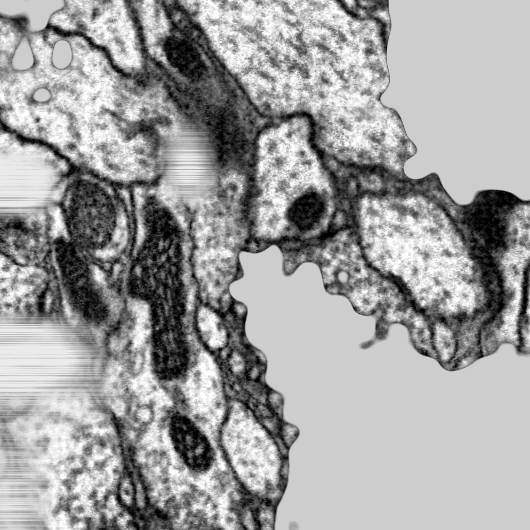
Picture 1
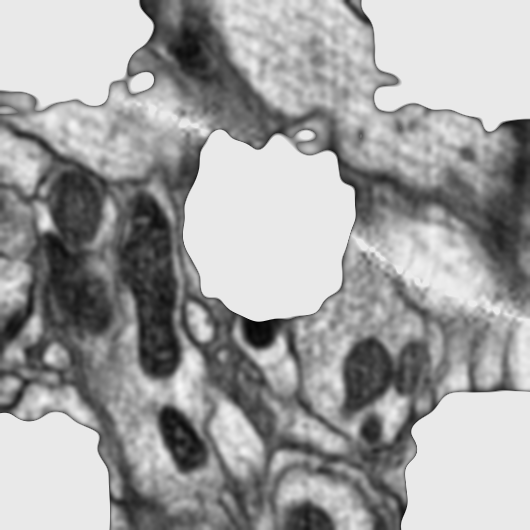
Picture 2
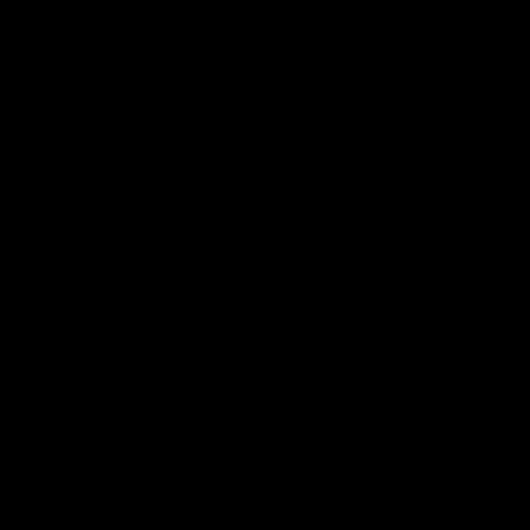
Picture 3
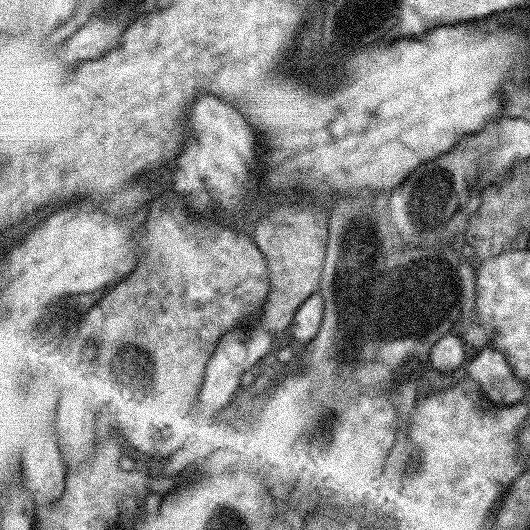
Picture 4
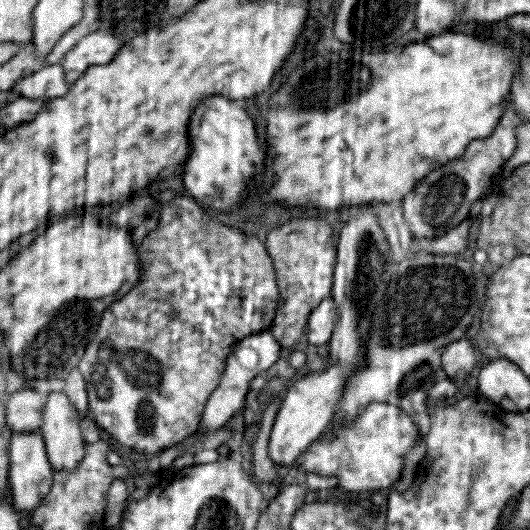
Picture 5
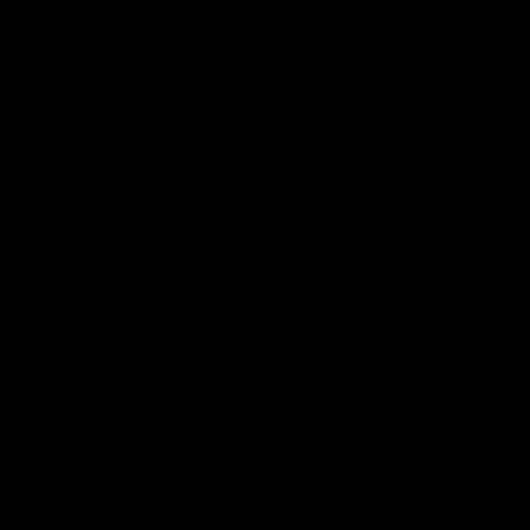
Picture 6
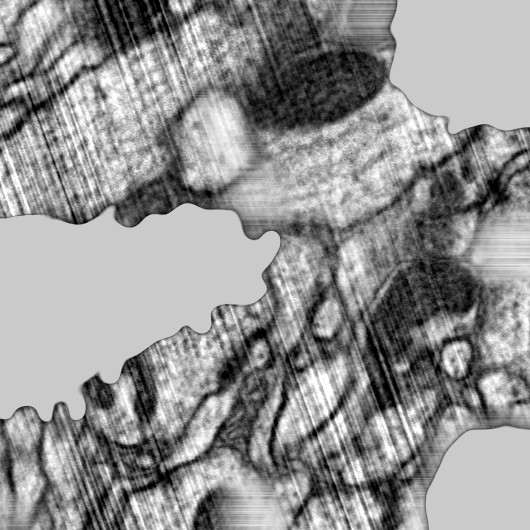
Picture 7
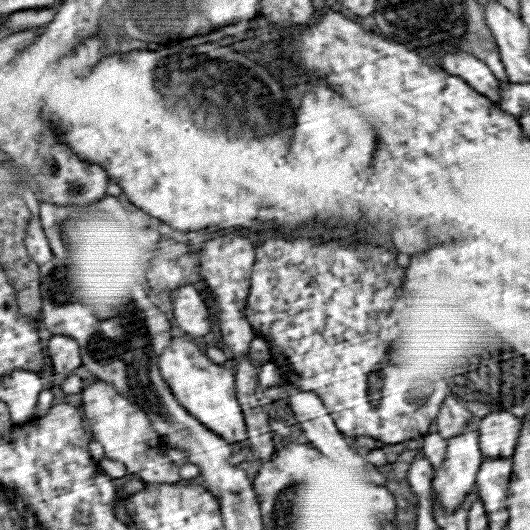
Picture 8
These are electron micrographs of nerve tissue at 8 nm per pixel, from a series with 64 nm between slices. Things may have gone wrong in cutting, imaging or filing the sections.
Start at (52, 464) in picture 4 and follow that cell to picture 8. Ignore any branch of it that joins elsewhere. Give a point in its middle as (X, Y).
(491, 480)

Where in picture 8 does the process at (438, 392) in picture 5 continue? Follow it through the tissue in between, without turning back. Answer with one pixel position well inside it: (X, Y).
(124, 433)

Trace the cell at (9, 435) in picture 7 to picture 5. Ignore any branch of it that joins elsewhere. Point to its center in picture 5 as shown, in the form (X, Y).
(25, 411)

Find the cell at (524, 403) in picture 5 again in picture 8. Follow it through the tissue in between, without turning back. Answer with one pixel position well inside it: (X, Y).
(20, 390)

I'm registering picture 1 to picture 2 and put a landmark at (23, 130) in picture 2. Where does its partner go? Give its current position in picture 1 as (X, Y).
(35, 136)

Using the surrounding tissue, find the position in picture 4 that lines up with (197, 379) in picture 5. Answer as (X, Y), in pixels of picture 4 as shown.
(185, 374)

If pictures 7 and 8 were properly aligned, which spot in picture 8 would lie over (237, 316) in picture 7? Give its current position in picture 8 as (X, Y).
(282, 313)

